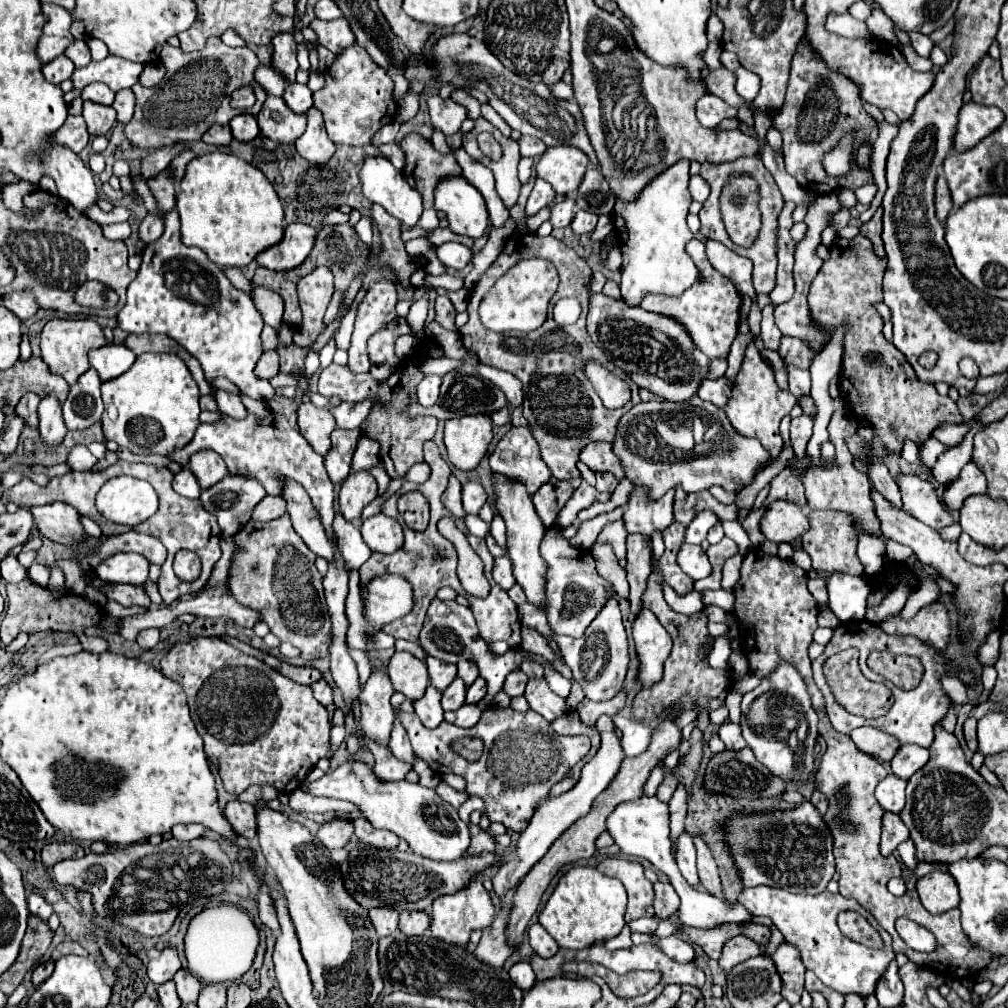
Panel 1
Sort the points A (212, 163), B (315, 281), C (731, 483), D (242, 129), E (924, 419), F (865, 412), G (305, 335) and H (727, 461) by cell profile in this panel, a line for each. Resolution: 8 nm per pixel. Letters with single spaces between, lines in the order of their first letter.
A
B G
C H
D
E F

